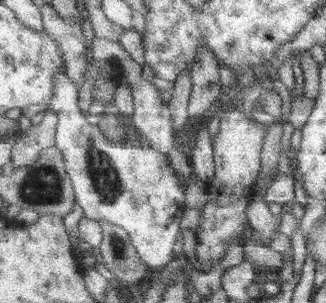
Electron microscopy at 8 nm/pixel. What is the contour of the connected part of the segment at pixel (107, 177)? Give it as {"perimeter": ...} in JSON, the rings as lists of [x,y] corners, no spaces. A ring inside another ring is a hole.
{"perimeter":[[[64,70],[57,72],[55,82],[53,82],[53,101],[49,108],[54,110],[58,118],[57,136],[55,145],[62,151],[67,174],[71,177],[77,204],[83,209],[86,218],[110,221],[115,225],[127,230],[131,236],[131,242],[138,252],[138,256],[150,268],[166,271],[170,264],[174,262],[174,246],[180,238],[180,222],[182,214],[187,206],[186,192],[182,191],[182,186],[176,178],[176,172],[166,163],[166,158],[160,152],[149,147],[134,147],[127,143],[110,143],[98,125],[90,124],[86,120],[86,113],[80,110],[79,87]]]}

